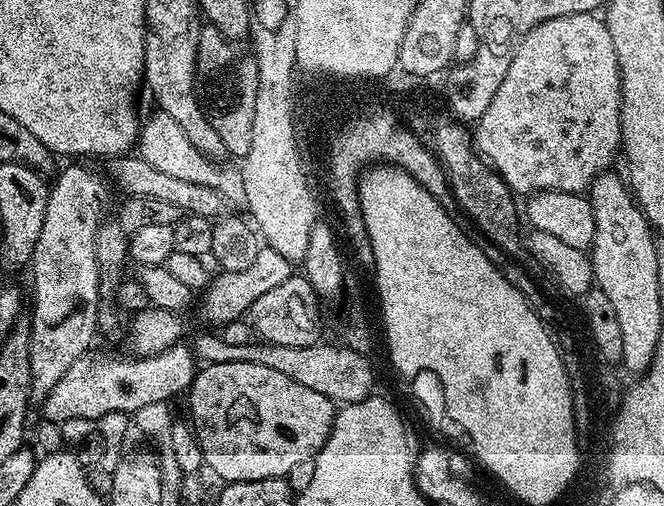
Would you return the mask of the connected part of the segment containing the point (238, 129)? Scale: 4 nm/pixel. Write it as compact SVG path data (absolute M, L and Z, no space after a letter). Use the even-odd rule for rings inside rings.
M201 27L196 59L196 97L210 126L218 130L225 153L229 157L242 158L250 150L250 138L254 134L254 110L260 78L255 59L248 58L244 64L236 48L237 45L226 39L217 28Z

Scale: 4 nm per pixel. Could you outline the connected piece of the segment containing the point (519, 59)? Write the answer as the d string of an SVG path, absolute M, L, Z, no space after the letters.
M583 12L550 18L530 30L512 56L510 70L506 70L506 78L502 78L502 86L498 86L498 94L494 94L494 102L490 102L486 114L475 121L474 143L513 193L587 193L592 183L613 167L622 148L620 70L607 23L599 15Z

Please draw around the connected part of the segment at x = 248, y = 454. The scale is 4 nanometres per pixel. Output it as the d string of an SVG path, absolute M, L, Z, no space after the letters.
M258 362L204 364L193 378L186 399L188 412L192 415L190 427L200 443L207 471L221 476L224 482L287 477L294 466L313 459L327 442L338 411L326 394L318 394L318 390L294 382L287 374L278 374L278 370L270 370L270 366L258 366Z

